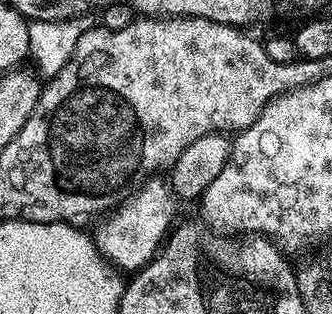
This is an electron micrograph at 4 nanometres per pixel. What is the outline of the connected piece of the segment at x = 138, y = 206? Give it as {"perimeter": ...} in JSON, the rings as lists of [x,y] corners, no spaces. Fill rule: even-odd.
{"perimeter":[[[159,176],[148,178],[127,201],[120,202],[98,223],[100,226],[93,230],[96,248],[116,271],[142,270],[159,253],[159,247],[172,229],[176,221],[175,205],[177,199],[170,185]]]}

